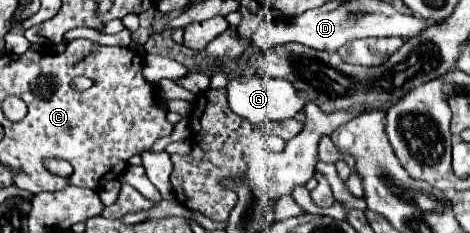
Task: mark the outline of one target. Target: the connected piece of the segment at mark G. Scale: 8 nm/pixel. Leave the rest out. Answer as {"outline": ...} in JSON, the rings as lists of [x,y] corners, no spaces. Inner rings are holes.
{"outline":[[[241,76],[231,78],[227,86],[227,100],[229,108],[253,124],[265,124],[265,122],[281,122],[287,118],[297,118],[305,110],[305,98],[297,94],[291,82],[281,78],[263,78],[263,76]]]}

